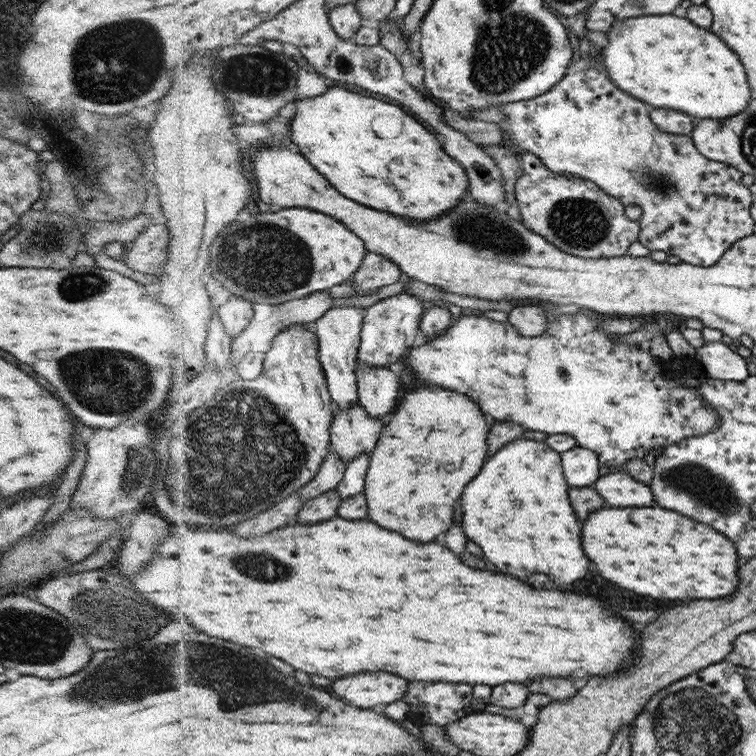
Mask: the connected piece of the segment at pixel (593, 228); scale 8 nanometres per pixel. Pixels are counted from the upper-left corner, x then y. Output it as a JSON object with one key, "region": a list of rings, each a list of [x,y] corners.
{"region":[[[532,152],[518,158],[522,160],[523,173],[515,185],[515,198],[522,224],[573,256],[610,259],[627,255],[630,244],[638,241],[640,224],[626,217],[625,206],[619,199],[591,181],[552,172]]]}

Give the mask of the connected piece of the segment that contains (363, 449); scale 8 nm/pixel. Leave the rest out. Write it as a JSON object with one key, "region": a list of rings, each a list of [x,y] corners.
{"region":[[[361,401],[356,402],[352,408],[337,409],[333,424],[333,448],[348,463],[364,454],[373,454],[378,447],[383,432],[387,430],[388,420],[372,418],[370,412]]]}

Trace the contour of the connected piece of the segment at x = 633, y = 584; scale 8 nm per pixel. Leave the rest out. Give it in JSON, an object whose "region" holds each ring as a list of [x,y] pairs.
{"region":[[[606,508],[584,522],[588,556],[602,578],[652,598],[704,598],[730,596],[738,584],[736,546],[712,526],[666,508]]]}

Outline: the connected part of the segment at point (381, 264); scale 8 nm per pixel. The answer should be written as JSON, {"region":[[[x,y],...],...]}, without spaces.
{"region":[[[369,252],[364,266],[354,274],[351,281],[354,282],[358,296],[368,296],[379,288],[396,284],[398,280],[402,280],[403,274],[404,270],[400,265],[380,254]]]}

